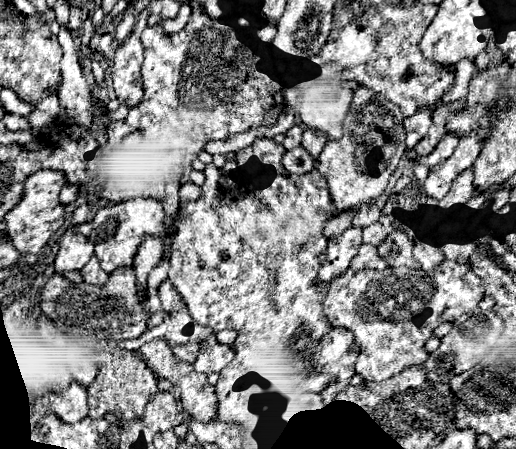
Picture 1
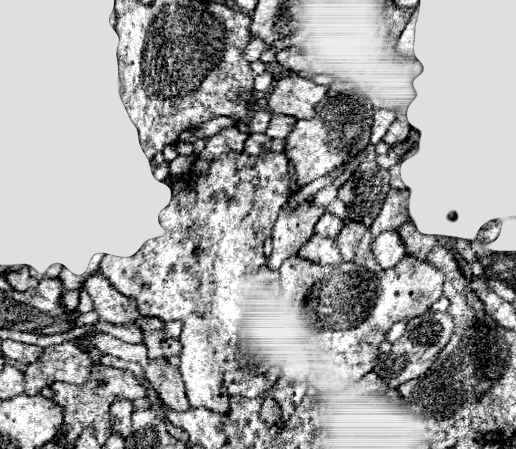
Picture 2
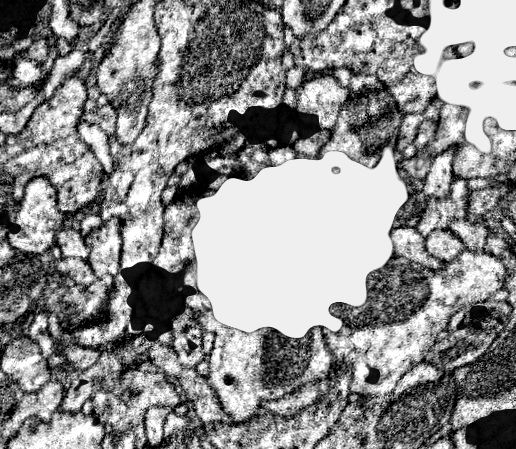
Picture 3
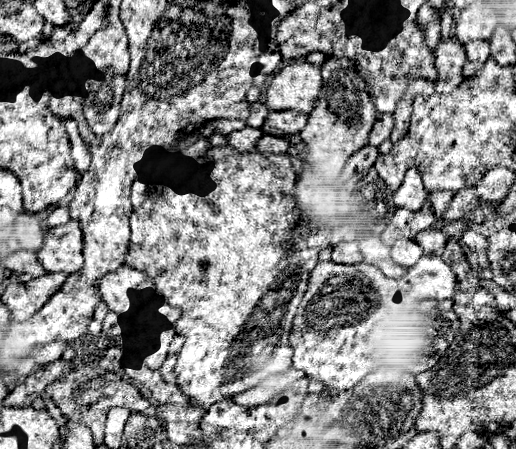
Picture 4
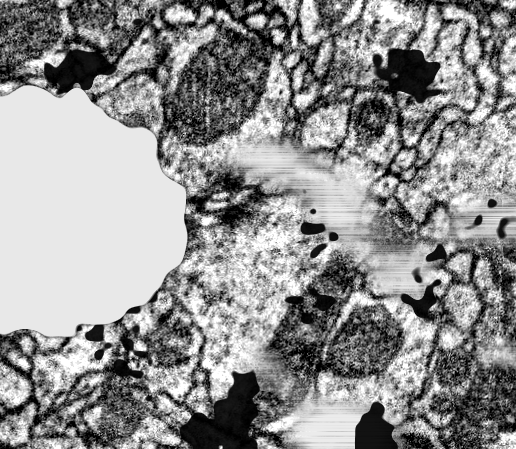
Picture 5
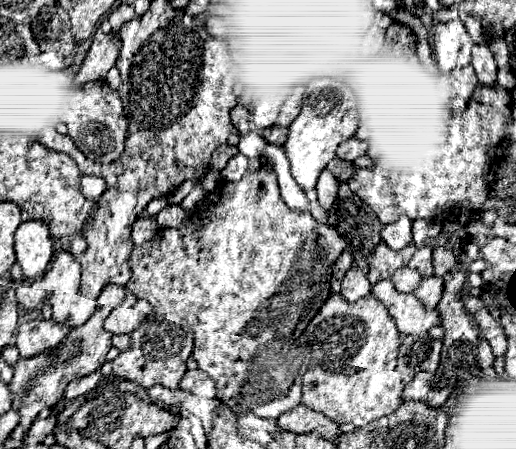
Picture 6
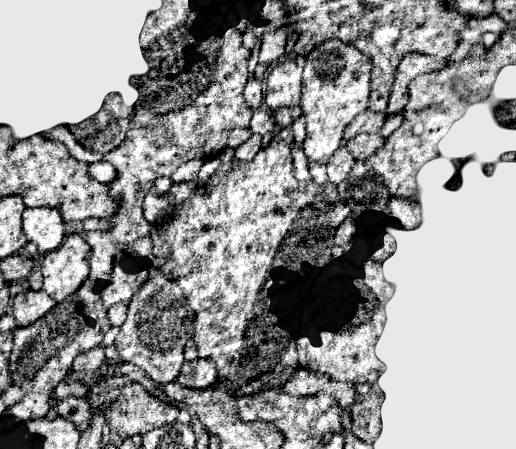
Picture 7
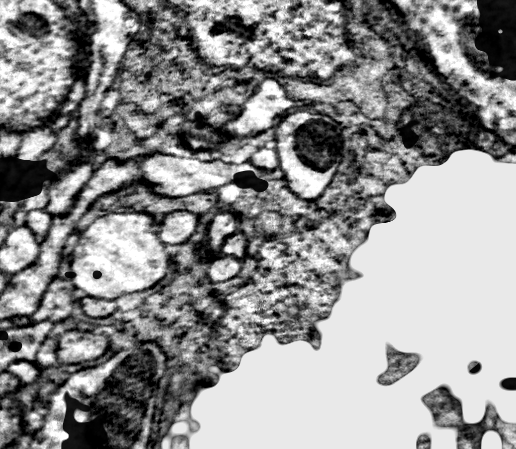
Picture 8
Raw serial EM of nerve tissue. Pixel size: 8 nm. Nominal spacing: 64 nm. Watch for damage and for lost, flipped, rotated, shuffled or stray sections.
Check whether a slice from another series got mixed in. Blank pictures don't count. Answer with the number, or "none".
8

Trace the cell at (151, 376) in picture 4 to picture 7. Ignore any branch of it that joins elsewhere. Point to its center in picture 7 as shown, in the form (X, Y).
(256, 442)

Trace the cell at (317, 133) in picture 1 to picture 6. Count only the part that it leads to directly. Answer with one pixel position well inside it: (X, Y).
(277, 136)

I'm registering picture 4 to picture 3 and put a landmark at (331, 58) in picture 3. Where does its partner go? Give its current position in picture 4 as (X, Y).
(306, 47)

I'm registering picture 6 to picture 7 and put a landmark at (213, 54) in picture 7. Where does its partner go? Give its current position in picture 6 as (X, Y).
(192, 62)

